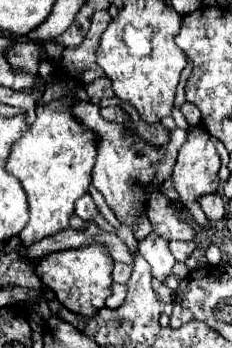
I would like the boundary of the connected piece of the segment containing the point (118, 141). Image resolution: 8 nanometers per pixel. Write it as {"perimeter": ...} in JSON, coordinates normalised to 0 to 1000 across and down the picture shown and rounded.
{"perimeter":[[[328,287],[310,305],[310,328],[362,368],[397,374],[422,402],[422,448],[397,489],[397,529],[448,557],[466,592],[491,603],[509,632],[569,655],[586,644],[586,615],[629,603],[638,563],[672,552],[690,529],[741,500],[741,483],[759,471],[759,437],[802,408],[802,374],[759,368],[767,379],[733,385],[733,408],[681,431],[612,408],[595,391],[534,385],[517,356],[448,345],[431,333],[431,305],[414,299]]]}

